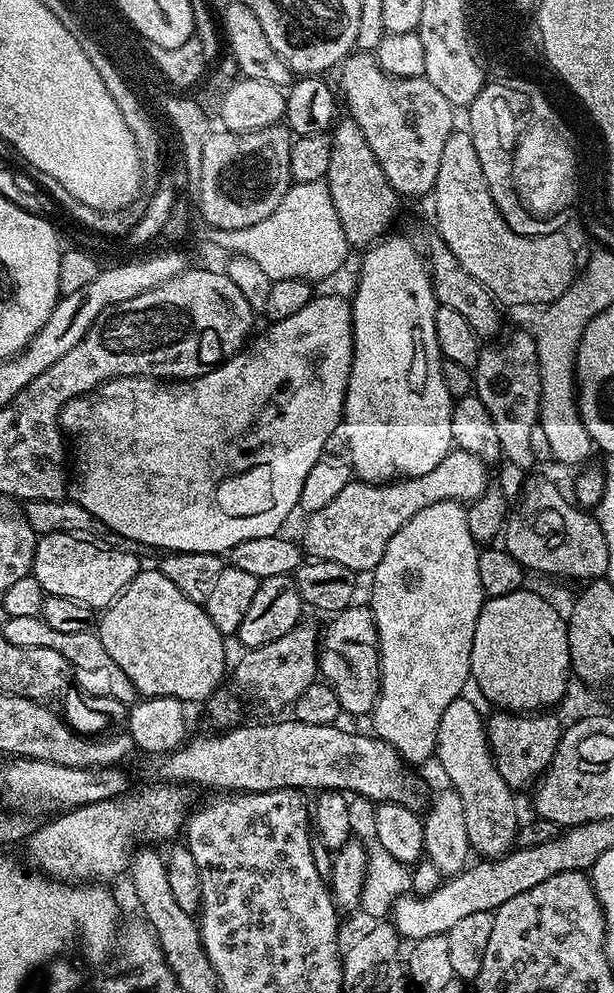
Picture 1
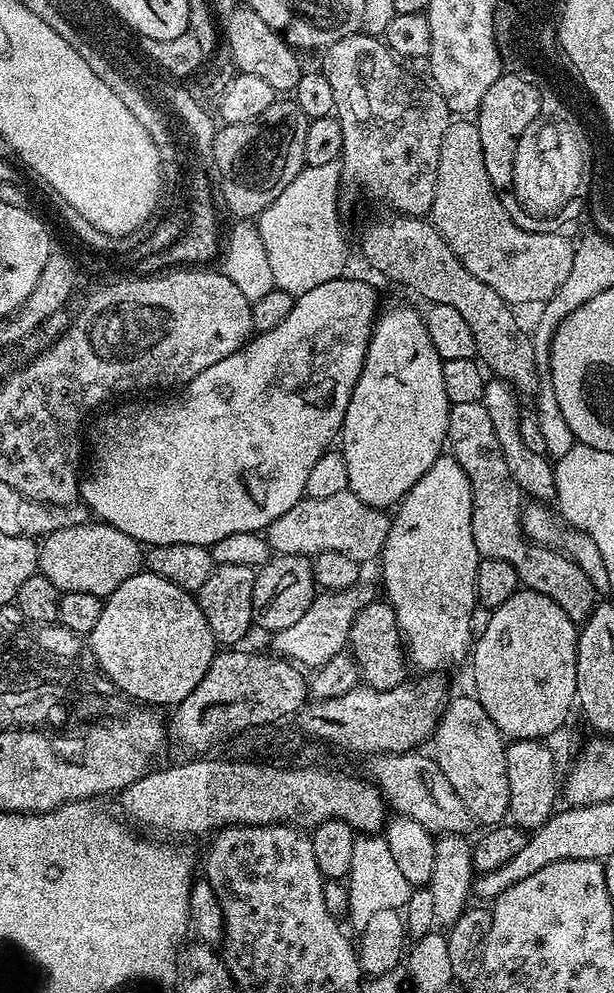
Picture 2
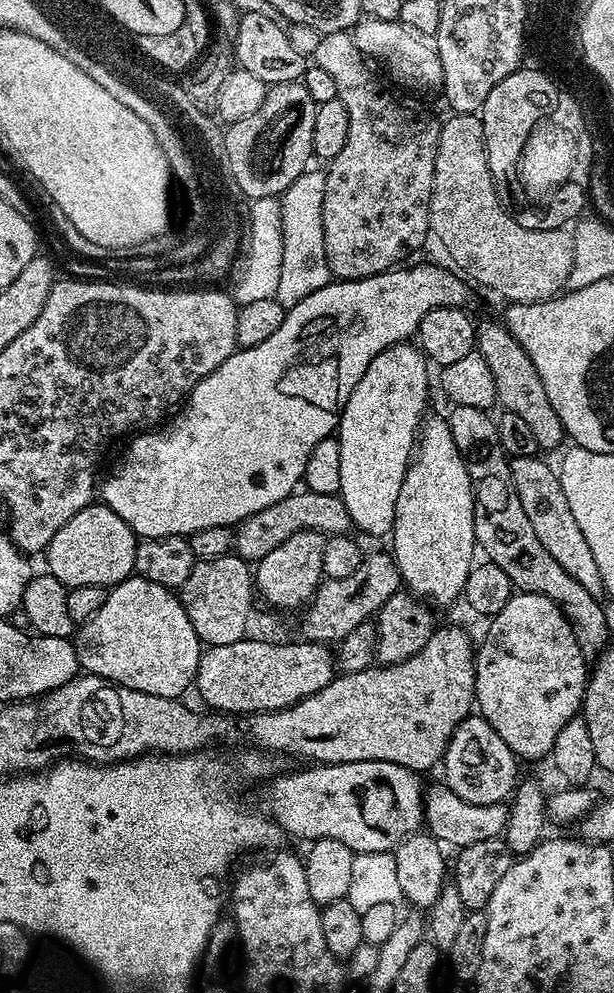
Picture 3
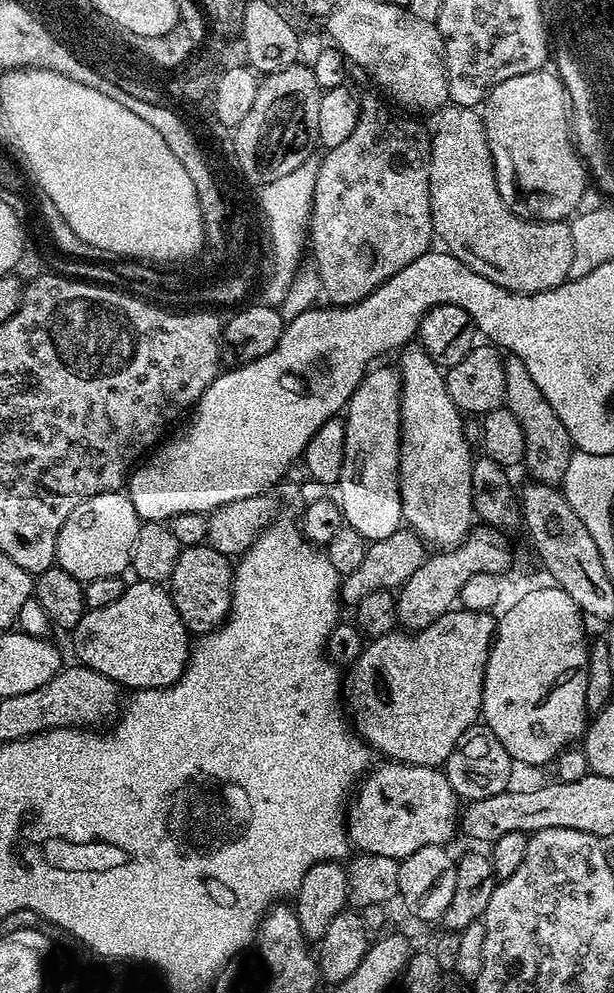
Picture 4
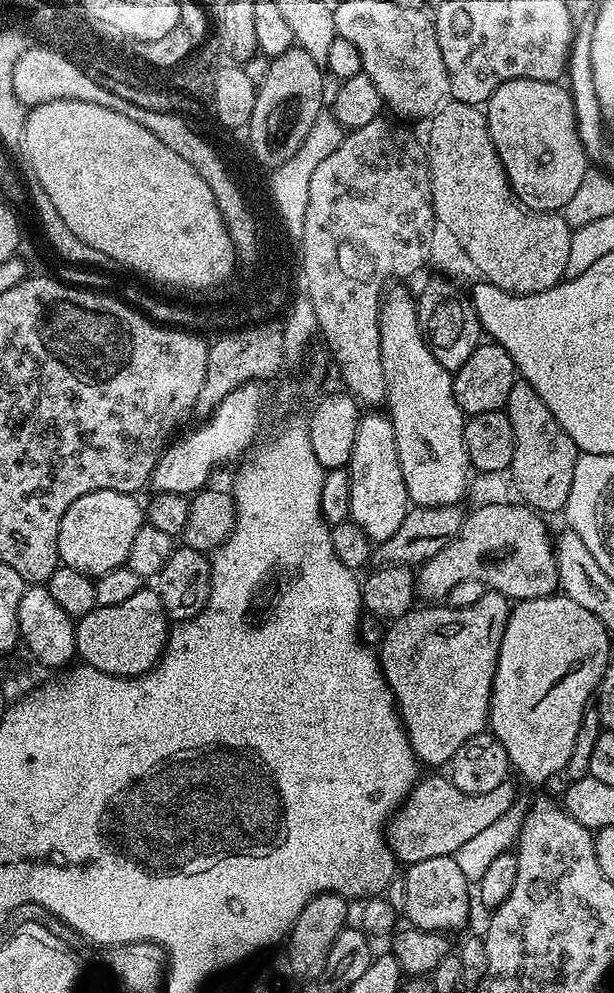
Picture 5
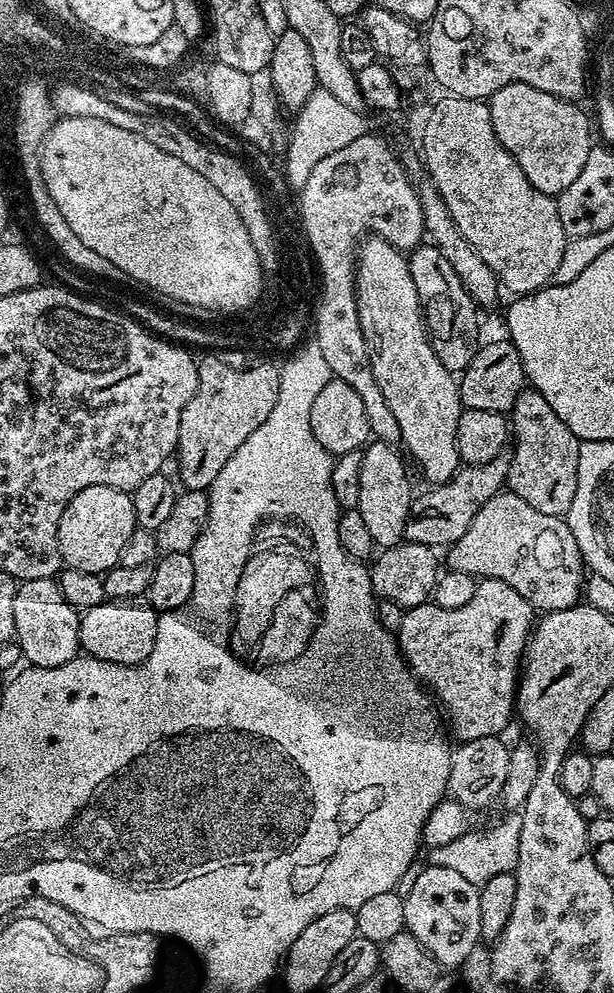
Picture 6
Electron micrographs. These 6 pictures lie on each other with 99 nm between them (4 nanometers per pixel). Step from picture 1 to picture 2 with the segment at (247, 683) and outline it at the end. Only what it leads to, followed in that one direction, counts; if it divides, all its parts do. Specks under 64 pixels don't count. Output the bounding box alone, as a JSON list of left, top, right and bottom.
[271,582,374,670]

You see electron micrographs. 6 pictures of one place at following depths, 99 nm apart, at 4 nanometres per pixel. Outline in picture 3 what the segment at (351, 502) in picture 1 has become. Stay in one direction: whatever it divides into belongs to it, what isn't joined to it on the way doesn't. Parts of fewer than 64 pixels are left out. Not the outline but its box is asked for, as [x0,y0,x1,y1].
[234,490,352,562]

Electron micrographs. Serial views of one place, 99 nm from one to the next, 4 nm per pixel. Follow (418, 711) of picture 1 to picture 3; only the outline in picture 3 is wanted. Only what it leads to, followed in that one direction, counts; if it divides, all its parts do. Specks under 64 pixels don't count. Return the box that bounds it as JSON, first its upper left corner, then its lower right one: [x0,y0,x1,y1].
[390,415,478,604]

